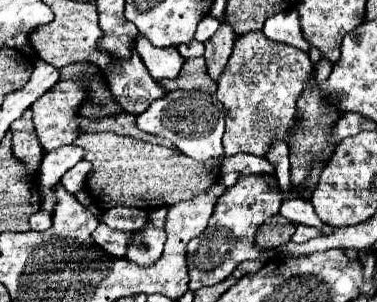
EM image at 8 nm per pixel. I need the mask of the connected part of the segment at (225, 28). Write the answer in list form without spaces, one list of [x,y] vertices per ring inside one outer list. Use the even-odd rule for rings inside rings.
[[[222,23],[218,33],[208,39],[204,45],[206,45],[206,53],[204,53],[204,59],[206,59],[206,67],[208,67],[208,75],[218,81],[218,75],[224,71],[226,63],[228,63],[228,57],[232,53],[232,45],[234,45],[234,31],[228,23]]]

